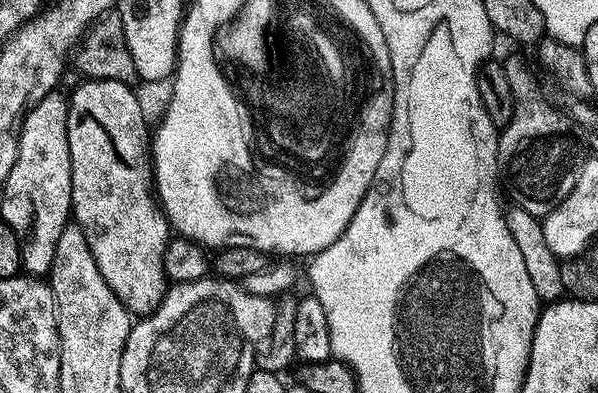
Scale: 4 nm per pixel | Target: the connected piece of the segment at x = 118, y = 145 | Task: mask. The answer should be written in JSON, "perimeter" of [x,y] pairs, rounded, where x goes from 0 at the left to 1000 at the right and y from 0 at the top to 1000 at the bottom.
{"perimeter":[[[145,201],[144,214],[137,214],[124,237],[115,237],[114,252],[117,277],[114,280],[114,392],[120,402],[120,560],[129,578],[137,583],[140,606],[147,606],[147,626],[154,636],[154,656],[161,656],[161,677],[181,718],[181,728],[201,758],[201,768],[226,807],[253,804],[256,794],[271,776],[271,763],[278,756],[281,730],[281,705],[278,700],[278,631],[288,608],[288,583],[284,562],[279,560],[273,522],[268,517],[258,468],[258,430],[254,425],[254,346],[244,326],[247,310],[241,290],[234,290],[234,260],[229,232],[217,214],[209,214],[199,204],[152,204]]]}

